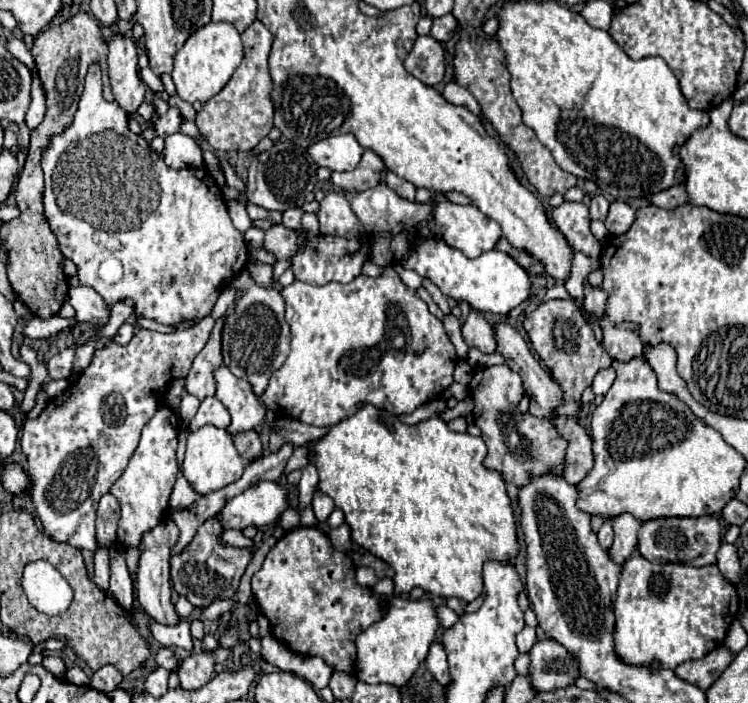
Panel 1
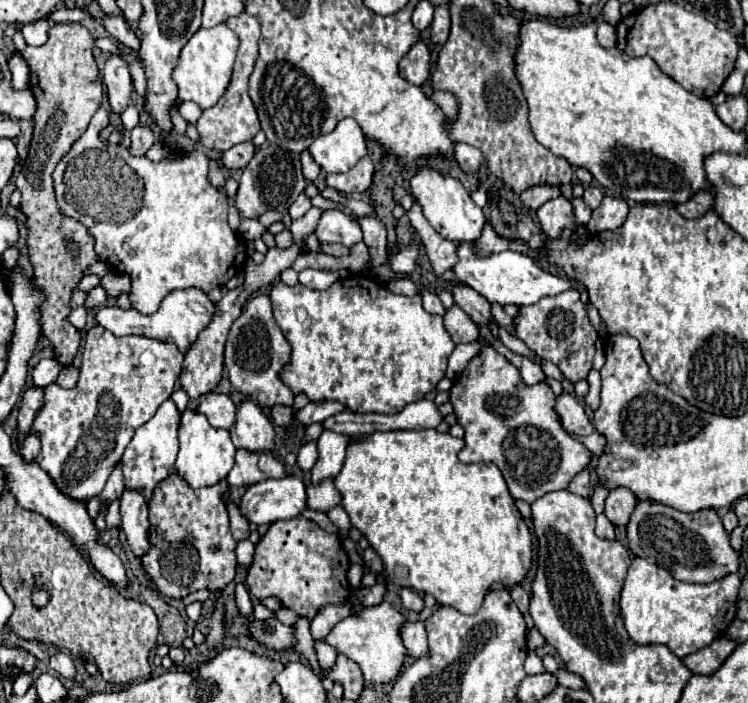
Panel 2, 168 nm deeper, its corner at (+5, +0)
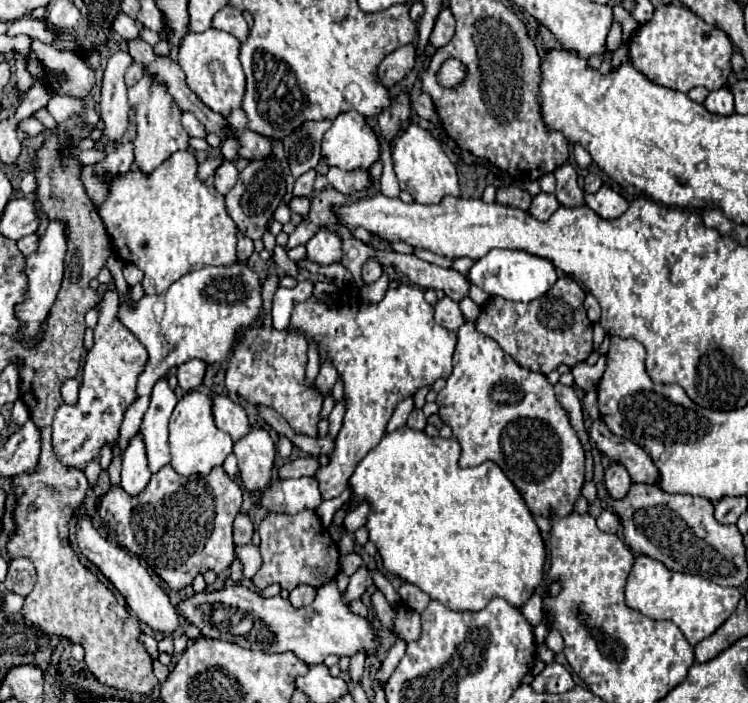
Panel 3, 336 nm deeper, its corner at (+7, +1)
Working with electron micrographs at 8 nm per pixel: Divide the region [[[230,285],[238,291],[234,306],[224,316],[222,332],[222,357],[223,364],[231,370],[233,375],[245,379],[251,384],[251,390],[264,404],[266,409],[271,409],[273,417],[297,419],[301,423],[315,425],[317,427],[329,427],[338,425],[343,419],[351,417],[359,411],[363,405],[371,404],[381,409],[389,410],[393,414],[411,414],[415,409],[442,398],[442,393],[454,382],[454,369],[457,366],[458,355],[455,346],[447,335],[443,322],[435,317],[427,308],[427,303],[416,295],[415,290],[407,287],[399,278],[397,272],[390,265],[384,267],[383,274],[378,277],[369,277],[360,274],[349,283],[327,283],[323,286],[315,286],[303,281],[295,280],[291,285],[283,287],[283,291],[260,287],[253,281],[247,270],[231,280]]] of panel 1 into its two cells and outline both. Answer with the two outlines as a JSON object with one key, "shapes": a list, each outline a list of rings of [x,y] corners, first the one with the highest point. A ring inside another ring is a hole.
{"shapes":[[[[390,265],[384,267],[383,274],[378,277],[369,277],[360,274],[349,283],[327,283],[323,286],[315,286],[303,281],[295,280],[291,285],[283,287],[280,292],[285,303],[285,321],[291,330],[290,353],[283,366],[271,374],[268,386],[260,400],[266,409],[271,409],[273,417],[297,419],[301,423],[315,425],[317,427],[329,427],[338,425],[343,419],[351,417],[359,411],[363,405],[371,404],[381,409],[389,410],[393,414],[411,414],[415,409],[442,398],[442,393],[454,382],[454,369],[457,366],[458,355],[455,346],[447,335],[443,322],[435,317],[427,308],[427,303],[416,295],[415,290],[407,287],[399,278],[397,272]]],[[[247,270],[231,280],[238,291],[234,306],[224,316],[222,332],[223,364],[233,375],[251,384],[258,398],[268,386],[271,374],[278,371],[290,353],[291,330],[285,321],[285,303],[277,289],[260,287]]]]}

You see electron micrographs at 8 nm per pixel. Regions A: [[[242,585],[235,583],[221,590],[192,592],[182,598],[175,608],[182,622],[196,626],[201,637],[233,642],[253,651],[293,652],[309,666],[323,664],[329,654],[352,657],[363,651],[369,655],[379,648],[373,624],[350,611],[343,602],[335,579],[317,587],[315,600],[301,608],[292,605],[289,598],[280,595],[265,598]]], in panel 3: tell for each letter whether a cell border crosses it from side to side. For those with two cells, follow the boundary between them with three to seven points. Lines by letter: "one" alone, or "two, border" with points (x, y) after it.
A: one

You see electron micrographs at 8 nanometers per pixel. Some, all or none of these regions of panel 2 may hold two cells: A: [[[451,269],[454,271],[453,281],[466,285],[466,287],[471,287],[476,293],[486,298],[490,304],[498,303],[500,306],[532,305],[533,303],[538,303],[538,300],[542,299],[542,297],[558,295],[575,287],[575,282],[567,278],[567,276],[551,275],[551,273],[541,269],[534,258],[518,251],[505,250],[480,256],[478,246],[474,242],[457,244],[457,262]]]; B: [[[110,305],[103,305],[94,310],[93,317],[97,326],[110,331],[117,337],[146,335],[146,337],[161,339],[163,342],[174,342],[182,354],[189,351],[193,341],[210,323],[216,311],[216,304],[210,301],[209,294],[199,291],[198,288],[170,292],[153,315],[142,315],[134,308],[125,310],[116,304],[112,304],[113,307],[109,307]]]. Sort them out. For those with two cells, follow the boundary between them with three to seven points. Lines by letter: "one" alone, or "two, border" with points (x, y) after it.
A: one
B: one

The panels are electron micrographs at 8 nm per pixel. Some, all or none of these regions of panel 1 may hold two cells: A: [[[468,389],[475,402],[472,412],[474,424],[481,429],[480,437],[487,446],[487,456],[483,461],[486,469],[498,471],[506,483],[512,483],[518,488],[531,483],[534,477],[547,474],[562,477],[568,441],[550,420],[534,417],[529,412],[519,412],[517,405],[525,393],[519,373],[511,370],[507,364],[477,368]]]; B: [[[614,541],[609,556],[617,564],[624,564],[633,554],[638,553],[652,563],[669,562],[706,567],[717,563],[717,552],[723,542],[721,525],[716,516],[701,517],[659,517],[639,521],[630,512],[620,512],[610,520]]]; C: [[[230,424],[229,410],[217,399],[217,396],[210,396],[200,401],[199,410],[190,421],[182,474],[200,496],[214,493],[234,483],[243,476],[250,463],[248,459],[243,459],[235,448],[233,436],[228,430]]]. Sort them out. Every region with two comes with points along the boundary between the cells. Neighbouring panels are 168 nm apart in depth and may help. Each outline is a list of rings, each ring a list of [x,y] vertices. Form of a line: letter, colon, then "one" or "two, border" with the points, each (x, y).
A: one
B: two, border (642, 522), (637, 531), (636, 551)
C: two, border (227, 428), (205, 424), (190, 432)

